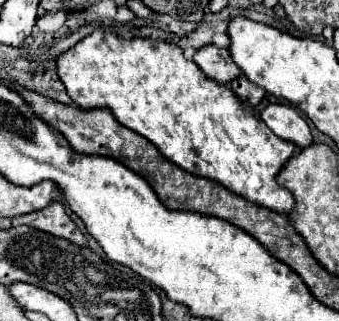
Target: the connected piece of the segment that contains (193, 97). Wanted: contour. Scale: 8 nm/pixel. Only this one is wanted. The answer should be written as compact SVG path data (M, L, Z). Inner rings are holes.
M97 29L75 47L61 53L57 59L57 75L63 81L69 97L85 111L107 107L115 119L131 131L149 139L169 161L177 167L221 183L233 193L273 209L277 213L289 213L293 209L293 195L279 187L275 177L295 151L291 141L277 137L253 111L247 101L241 101L227 85L215 83L193 63L183 57L183 51L165 41L119 39L113 31Z

